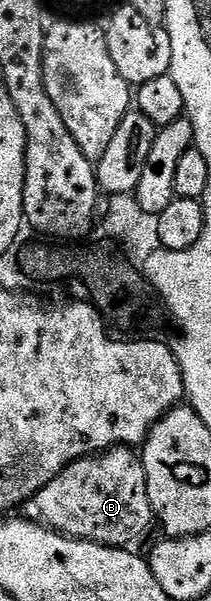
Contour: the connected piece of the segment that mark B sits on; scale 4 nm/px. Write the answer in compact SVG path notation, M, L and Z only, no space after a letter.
M112 446L93 456L83 456L61 470L33 498L34 515L38 523L54 528L65 536L75 536L78 540L92 540L110 548L131 546L131 543L153 524L153 513L149 502L149 490L145 482L145 466L140 453L131 446Z

